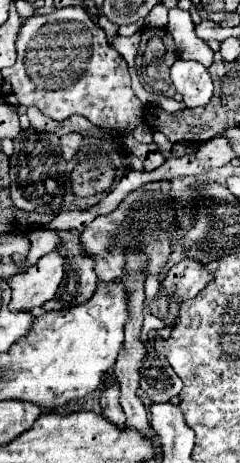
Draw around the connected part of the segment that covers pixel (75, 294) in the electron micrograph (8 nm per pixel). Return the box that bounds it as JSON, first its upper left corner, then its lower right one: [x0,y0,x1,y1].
[42,231,98,313]

